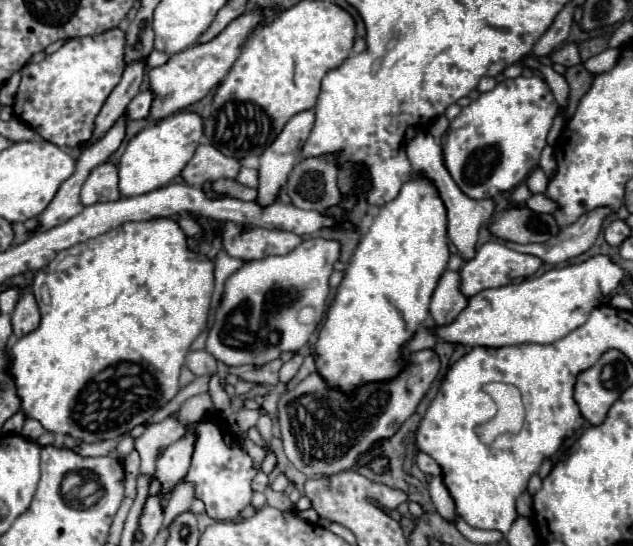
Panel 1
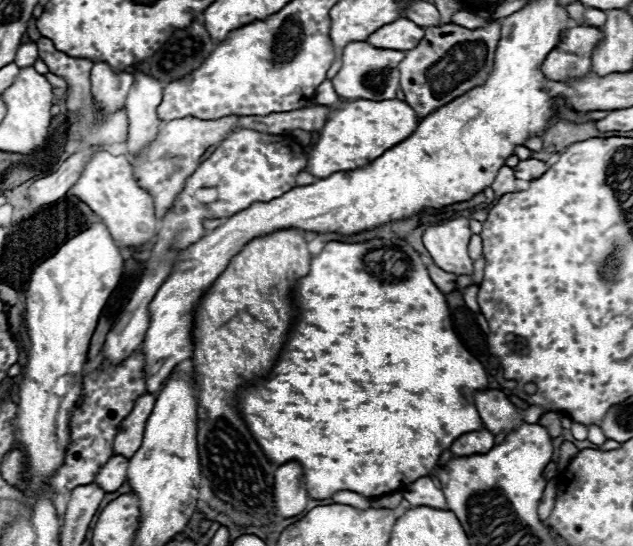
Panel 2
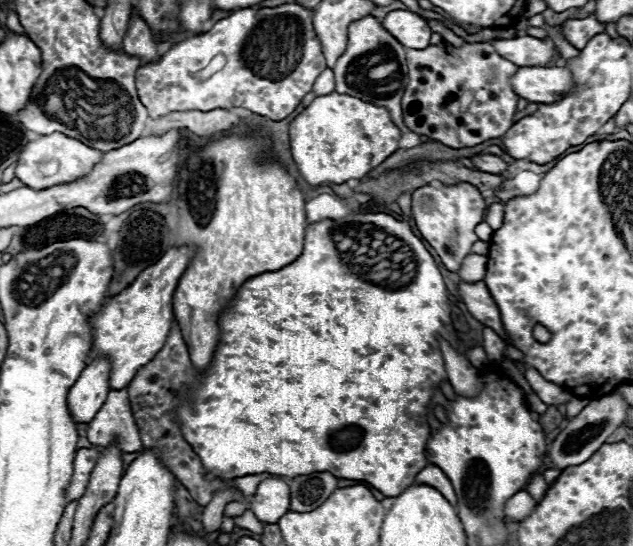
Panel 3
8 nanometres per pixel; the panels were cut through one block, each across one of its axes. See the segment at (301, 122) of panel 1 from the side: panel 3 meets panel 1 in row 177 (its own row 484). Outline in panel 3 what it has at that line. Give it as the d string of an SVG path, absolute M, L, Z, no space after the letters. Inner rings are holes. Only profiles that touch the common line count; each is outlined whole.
M266 478L252 496L250 510L262 522L278 522L290 510L290 488L280 478Z

